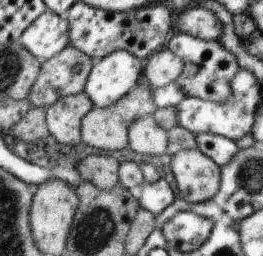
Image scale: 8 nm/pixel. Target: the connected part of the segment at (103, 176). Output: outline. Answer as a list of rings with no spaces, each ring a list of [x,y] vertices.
[[[87,155],[75,166],[83,181],[89,181],[103,191],[113,188],[118,182],[118,163],[111,156]]]

